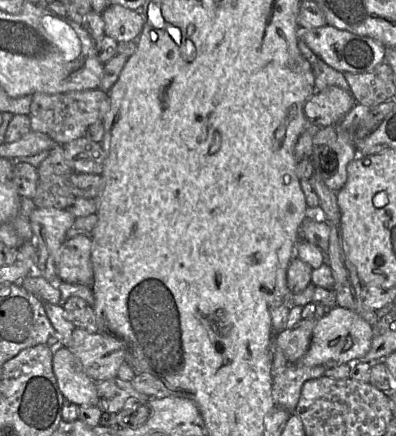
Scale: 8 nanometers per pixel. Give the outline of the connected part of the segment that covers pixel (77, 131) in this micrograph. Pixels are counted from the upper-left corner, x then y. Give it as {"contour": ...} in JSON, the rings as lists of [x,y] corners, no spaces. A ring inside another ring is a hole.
{"contour":[[[100,89],[71,91],[66,93],[32,95],[30,106],[30,128],[32,131],[48,135],[57,144],[66,144],[84,137],[91,124],[102,121],[110,107],[108,93]]]}

